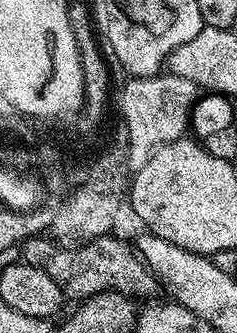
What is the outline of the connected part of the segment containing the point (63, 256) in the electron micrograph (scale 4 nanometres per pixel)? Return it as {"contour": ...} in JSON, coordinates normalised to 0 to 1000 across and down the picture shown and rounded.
{"contour":[[[460,700],[451,706],[435,706],[430,712],[414,712],[409,718],[392,718],[380,730],[346,730],[333,736],[257,736],[232,715],[198,712],[203,718],[181,718],[177,709],[139,703],[131,712],[118,712],[97,721],[80,733],[76,742],[76,766],[97,787],[122,790],[127,796],[143,796],[143,808],[177,808],[194,820],[211,820],[211,832],[228,841],[228,856],[245,856],[245,868],[262,868],[262,880],[291,901],[321,898],[316,904],[350,904],[371,898],[388,886],[409,886],[414,880],[447,880],[451,874],[494,874],[498,880],[515,880],[519,886],[553,886],[561,892],[595,892],[591,886],[624,886],[641,871],[662,871],[667,841],[654,826],[641,823],[637,814],[624,811],[608,796],[608,781],[591,775],[586,763],[553,739],[540,742],[519,730],[506,718],[485,718],[485,703]]]}

